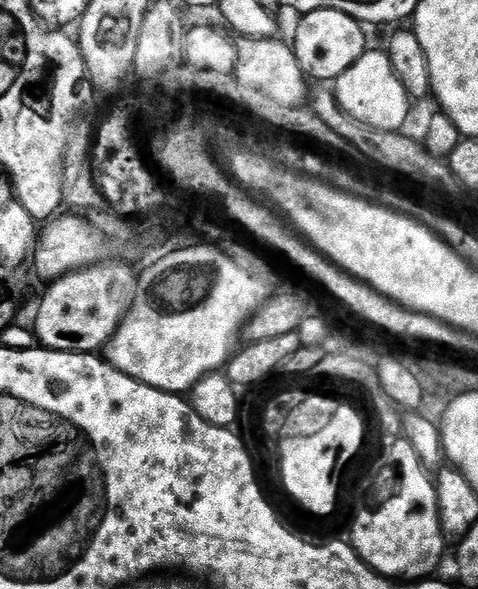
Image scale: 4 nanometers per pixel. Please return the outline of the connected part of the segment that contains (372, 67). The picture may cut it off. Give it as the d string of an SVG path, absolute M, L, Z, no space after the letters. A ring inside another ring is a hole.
M365 51L364 56L358 58L358 62L350 66L350 70L346 70L346 74L334 81L334 93L342 111L367 128L399 132L408 120L410 98L390 62L387 51Z

